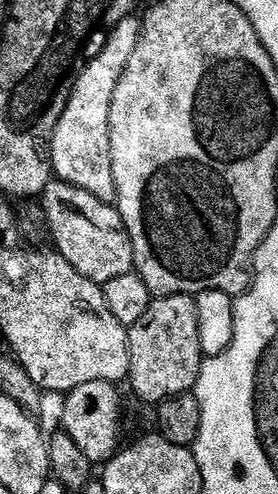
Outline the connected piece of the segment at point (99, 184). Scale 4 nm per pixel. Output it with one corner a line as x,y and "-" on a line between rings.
127,16
109,36
104,49
82,70
76,80
70,102
50,141
50,159
55,179
73,184
98,200
115,201
118,196
118,172
112,158
108,119
114,102
114,90
140,41
141,21

